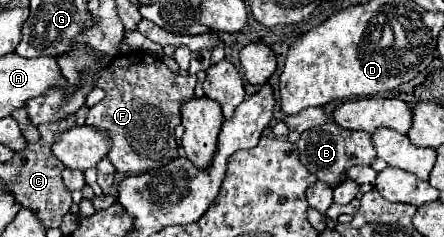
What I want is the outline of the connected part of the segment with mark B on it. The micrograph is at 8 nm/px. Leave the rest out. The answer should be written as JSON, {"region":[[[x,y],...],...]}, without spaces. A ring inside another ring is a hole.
{"region":[[[327,122],[323,126],[311,128],[307,132],[301,134],[301,138],[297,140],[297,154],[301,164],[317,176],[317,180],[321,180],[323,184],[329,186],[337,186],[343,180],[347,180],[345,172],[351,166],[361,166],[361,164],[373,164],[377,160],[371,136],[367,132],[353,132],[353,130],[343,130],[341,126],[337,126],[335,122]]]}

